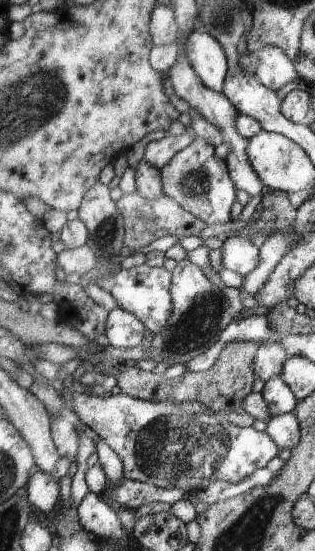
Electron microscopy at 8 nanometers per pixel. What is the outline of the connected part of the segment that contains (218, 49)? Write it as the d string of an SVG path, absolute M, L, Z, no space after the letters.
M205 30L193 31L184 44L184 50L199 80L207 88L222 92L231 67L221 44Z

